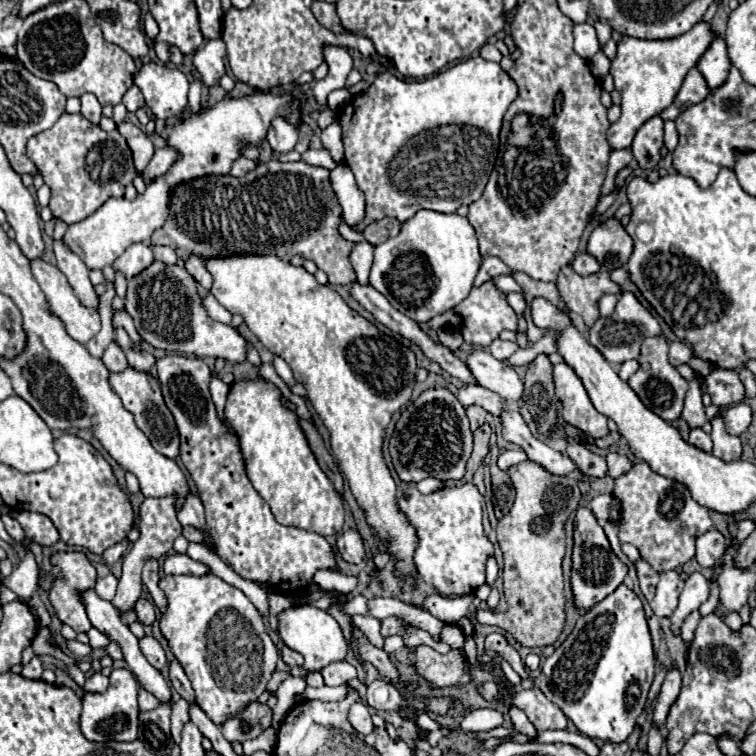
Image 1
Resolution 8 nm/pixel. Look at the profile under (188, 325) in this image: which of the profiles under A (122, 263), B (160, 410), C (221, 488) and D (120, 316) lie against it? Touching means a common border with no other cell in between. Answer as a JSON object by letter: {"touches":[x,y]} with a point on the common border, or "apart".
{"A":{"touches":[142,271]},"B":"apart","C":{"touches":[186,354]},"D":{"touches":[134,324]}}

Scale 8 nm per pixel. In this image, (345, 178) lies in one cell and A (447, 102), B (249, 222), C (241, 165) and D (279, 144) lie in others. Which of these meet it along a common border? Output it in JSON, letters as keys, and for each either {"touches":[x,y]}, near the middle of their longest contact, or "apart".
{"A":{"touches":[359,189]},"B":{"touches":[334,193]},"C":"apart","D":"apart"}

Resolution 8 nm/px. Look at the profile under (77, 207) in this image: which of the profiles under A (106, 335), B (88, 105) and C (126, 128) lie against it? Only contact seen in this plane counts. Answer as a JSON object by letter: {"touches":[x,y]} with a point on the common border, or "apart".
{"A":"apart","B":{"touches":[88,119]},"C":{"touches":[129,149]}}

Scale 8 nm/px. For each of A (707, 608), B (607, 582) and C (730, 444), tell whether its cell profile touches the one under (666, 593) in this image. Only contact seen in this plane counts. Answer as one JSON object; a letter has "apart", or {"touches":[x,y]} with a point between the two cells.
{"A":"apart","B":"apart","C":"apart"}

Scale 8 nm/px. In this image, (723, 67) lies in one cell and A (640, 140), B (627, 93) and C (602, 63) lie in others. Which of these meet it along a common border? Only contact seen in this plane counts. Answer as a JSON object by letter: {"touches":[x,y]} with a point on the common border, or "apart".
{"A":"apart","B":{"touches":[705,50]},"C":"apart"}

